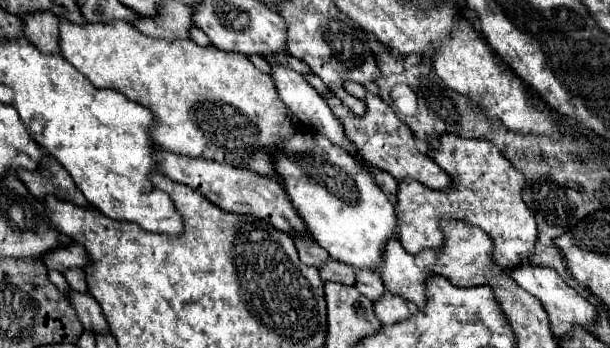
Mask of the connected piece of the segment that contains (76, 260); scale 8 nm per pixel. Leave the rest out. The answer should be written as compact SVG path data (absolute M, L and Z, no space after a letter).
M73 243L69 247L51 251L49 255L45 255L43 261L45 261L47 269L55 269L59 273L65 273L67 269L73 269L73 267L85 267L89 263L89 255L83 245Z

